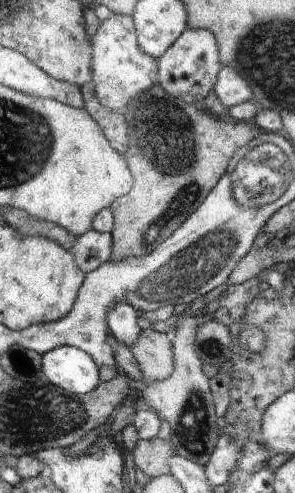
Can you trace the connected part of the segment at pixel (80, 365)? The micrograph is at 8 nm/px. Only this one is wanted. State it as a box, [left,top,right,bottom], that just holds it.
[42,345,100,395]

